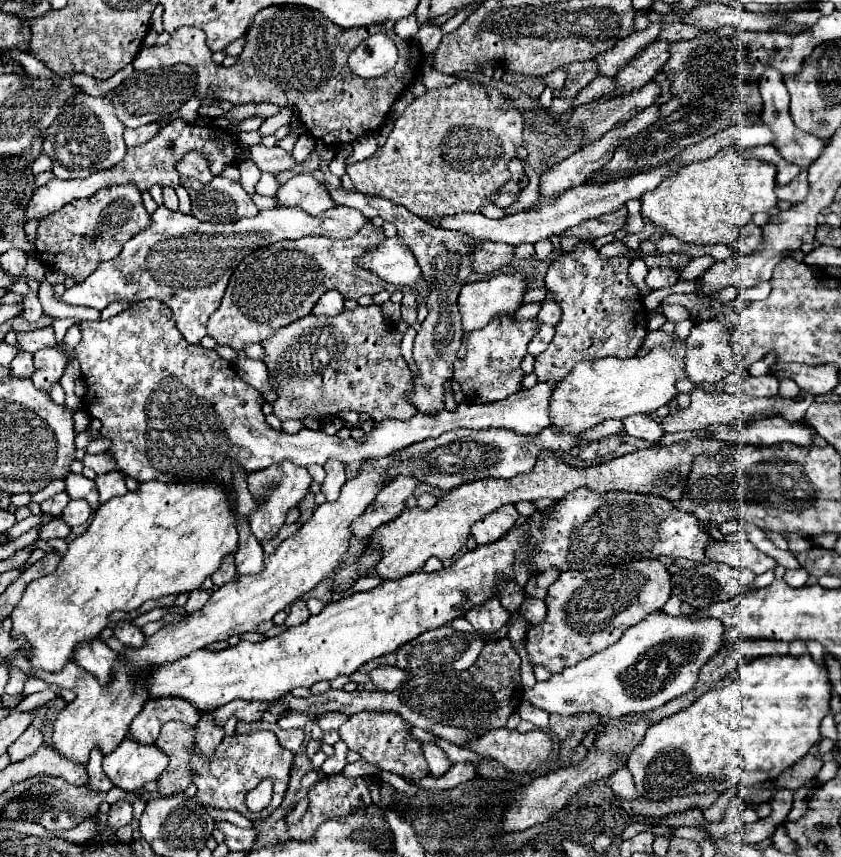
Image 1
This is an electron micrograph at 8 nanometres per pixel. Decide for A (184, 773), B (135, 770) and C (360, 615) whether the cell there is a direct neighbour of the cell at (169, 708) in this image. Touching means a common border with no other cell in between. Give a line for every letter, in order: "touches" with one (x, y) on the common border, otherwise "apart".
A: touches (170, 721)
B: touches (140, 742)
C: touches (180, 698)

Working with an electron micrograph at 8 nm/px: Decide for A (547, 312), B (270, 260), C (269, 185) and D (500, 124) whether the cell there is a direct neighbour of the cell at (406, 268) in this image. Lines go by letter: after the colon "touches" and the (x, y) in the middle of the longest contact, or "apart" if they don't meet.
A: apart
B: touches (365, 268)
C: apart
D: apart

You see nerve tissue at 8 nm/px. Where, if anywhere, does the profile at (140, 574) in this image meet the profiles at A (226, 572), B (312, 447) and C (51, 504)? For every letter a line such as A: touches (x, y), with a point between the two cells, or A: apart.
A: touches (220, 563)
B: touches (201, 480)
C: apart

